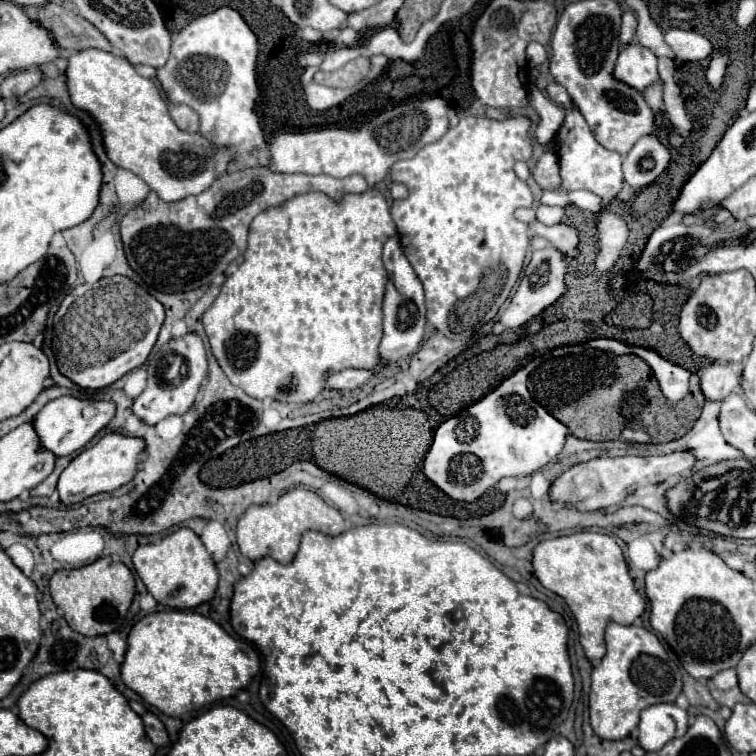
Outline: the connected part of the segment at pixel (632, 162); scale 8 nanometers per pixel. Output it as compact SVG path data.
M655 134L643 136L623 158L625 182L635 190L649 186L669 164L669 150Z

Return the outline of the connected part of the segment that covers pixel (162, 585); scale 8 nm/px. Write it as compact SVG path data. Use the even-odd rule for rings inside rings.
M179 528L177 532L165 536L159 544L139 546L133 554L133 566L143 584L147 586L149 594L159 604L169 608L195 608L211 600L217 590L217 566L205 550L201 538L189 528Z

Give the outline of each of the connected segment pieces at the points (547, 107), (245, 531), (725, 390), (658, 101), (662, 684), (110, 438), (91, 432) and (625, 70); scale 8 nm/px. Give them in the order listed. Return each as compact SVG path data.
M535 84L529 86L529 104L537 110L539 114L539 124L535 128L535 140L541 146L547 146L547 142L553 138L557 128L563 124L565 110L553 104L549 98L545 98Z
M295 488L283 494L275 504L249 506L237 524L237 544L241 554L253 562L269 556L279 564L289 564L299 550L303 532L307 530L337 536L345 532L345 520L341 512L331 508L319 494L305 488Z
M715 362L699 372L701 392L707 400L725 400L739 386L739 376L729 362Z
M660 80L650 85L642 92L643 97L645 97L646 102L650 105L655 115L659 110L663 109L663 91L664 82Z
M609 622L605 630L605 642L607 642L607 654L591 674L589 716L597 736L601 736L603 740L623 740L639 724L639 714L643 708L649 708L659 702L675 702L675 698L681 694L683 682L681 682L681 672L677 672L677 664L669 658L659 638L653 632L645 630L643 626L635 626L635 624L623 626L617 622Z
M105 434L97 444L89 446L81 454L77 454L69 466L61 472L59 482L57 482L57 492L59 500L65 506L79 504L89 496L101 494L101 492L113 492L119 486L127 484L137 468L139 468L139 456L145 450L145 442L141 438L131 438L131 436L121 436L121 434Z
M61 396L45 404L33 418L33 428L39 436L39 442L45 450L53 452L55 456L69 456L81 450L91 438L103 430L109 420L115 416L115 404L105 400L77 400L73 396Z
M629 42L619 52L615 76L641 92L645 86L659 80L657 56L639 42Z

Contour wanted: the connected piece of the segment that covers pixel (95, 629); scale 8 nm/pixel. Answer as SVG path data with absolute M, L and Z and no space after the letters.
M99 558L89 566L75 570L59 570L49 582L49 590L57 608L63 610L67 624L83 636L103 636L123 626L125 614L135 596L135 578L123 562Z

